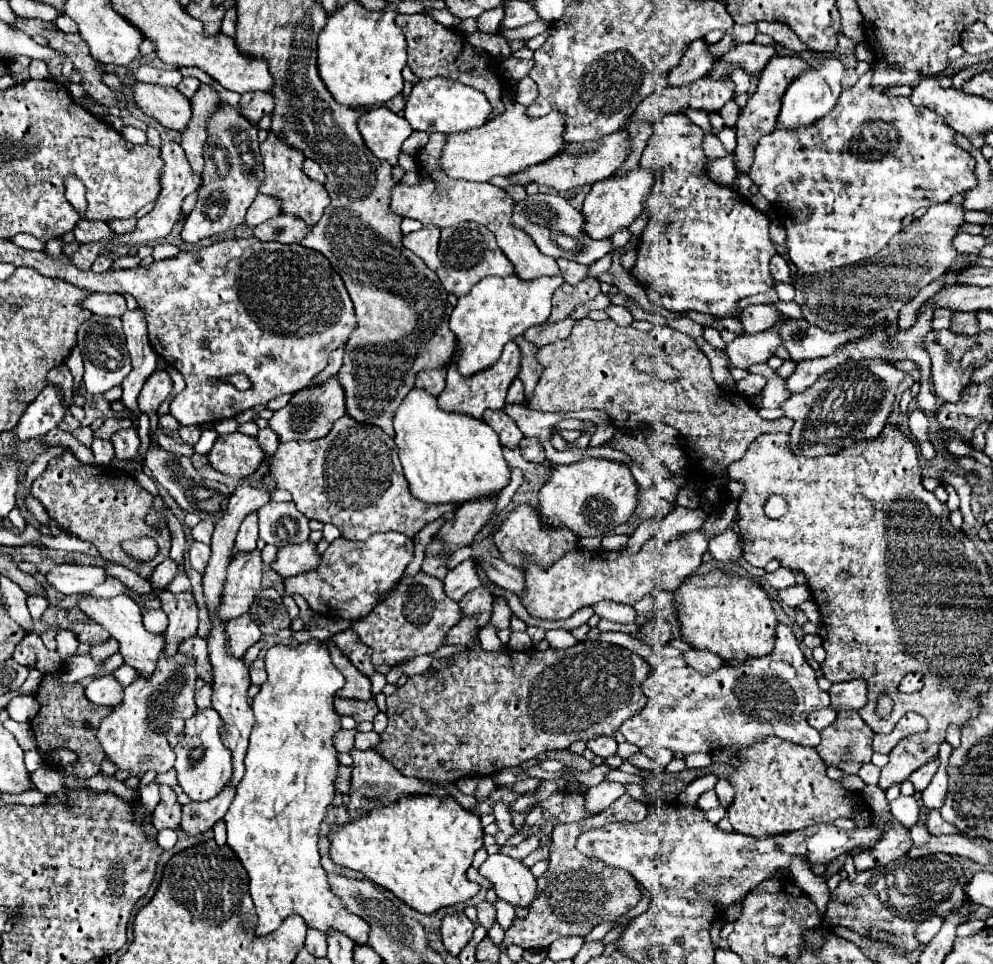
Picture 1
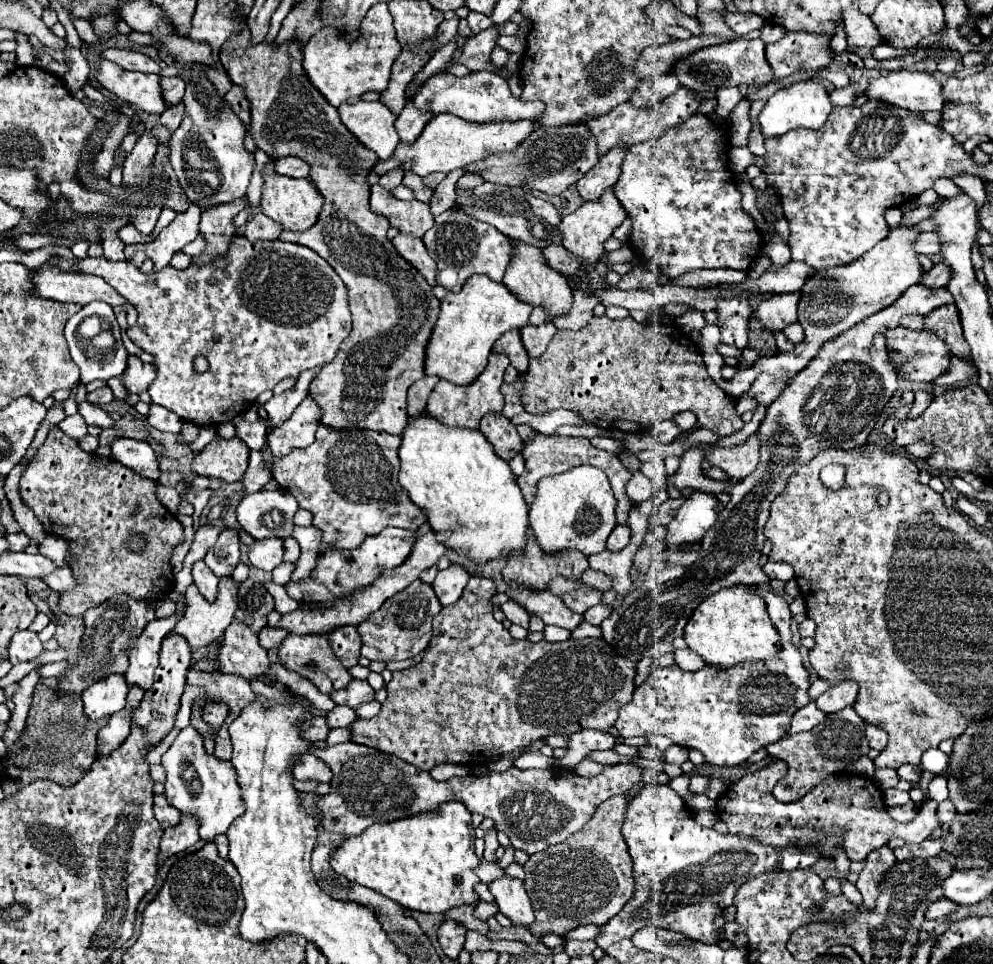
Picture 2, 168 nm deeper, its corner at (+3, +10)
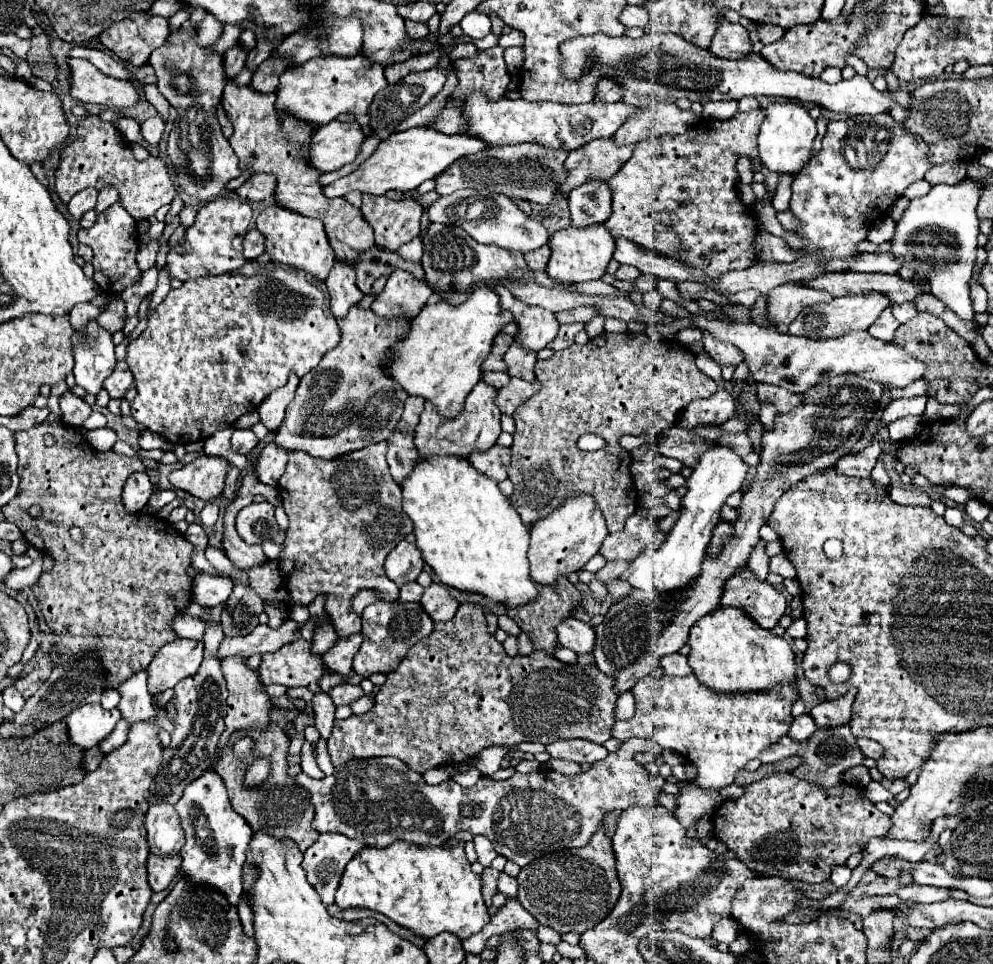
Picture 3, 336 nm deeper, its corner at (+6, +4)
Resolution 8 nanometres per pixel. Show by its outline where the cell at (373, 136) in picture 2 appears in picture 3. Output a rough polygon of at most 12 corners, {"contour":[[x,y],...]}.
{"contour":[[331,121],[311,145],[323,173],[353,163],[365,133],[357,123]]}

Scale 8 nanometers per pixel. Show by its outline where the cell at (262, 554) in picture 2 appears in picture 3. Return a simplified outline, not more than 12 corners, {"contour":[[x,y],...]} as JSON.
{"contour":[[239,503],[225,511],[223,547],[239,569],[269,561],[261,545],[247,545],[235,531]]}

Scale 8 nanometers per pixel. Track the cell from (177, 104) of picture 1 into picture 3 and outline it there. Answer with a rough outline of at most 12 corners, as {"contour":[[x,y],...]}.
{"contour":[[67,59],[73,97],[83,103],[131,109],[131,81],[103,75],[85,59]]}

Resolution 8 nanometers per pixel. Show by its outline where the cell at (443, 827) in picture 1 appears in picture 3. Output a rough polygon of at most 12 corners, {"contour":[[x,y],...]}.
{"contour":[[393,841],[345,867],[341,909],[427,939],[489,923],[465,843]]}

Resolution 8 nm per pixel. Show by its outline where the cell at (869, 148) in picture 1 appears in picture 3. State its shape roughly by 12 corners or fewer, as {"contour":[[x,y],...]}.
{"contour":[[889,113],[831,121],[791,185],[797,257],[855,259],[933,167]]}

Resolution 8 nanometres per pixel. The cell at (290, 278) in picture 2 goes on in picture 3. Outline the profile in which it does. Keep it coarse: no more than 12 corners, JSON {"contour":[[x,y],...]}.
{"contour":[[303,269],[189,279],[129,341],[133,419],[191,443],[341,339]]}

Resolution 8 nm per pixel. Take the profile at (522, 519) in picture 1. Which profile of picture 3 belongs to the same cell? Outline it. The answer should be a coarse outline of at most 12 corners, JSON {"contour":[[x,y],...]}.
{"contour":[[561,577],[537,585],[537,597],[507,607],[535,649],[553,653],[555,627],[581,603],[581,593]]}

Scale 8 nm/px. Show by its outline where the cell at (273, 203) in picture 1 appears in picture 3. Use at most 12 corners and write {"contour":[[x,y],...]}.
{"contour":[[217,197],[203,205],[167,257],[181,281],[245,263],[251,205]]}

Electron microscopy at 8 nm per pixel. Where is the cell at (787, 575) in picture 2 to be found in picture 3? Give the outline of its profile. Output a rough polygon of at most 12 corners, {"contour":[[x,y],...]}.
{"contour":[[785,553],[771,557],[769,569],[795,579],[795,567]]}

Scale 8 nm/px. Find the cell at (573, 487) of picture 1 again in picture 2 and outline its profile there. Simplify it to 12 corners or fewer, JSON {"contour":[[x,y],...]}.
{"contour":[[604,471],[538,483],[530,527],[544,553],[596,555],[616,527]]}

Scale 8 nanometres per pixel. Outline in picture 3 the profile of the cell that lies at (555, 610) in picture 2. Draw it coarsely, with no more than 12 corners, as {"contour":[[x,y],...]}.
{"contour":[[573,617],[557,625],[563,647],[587,653],[593,627]]}

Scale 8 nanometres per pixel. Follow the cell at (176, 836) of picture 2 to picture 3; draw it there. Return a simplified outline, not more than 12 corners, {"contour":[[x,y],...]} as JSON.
{"contour":[[181,855],[147,859],[153,891],[167,889],[181,867]]}

